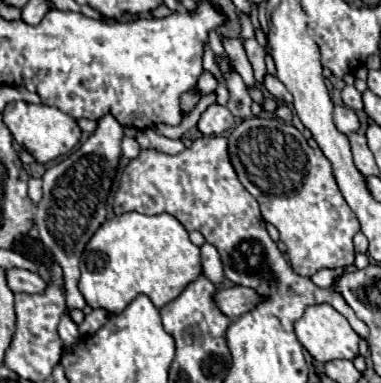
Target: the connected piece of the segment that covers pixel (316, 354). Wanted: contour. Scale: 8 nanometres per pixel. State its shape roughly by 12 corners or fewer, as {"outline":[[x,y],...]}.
{"outline":[[327,303],[307,307],[295,335],[317,363],[353,359],[359,335]]}

